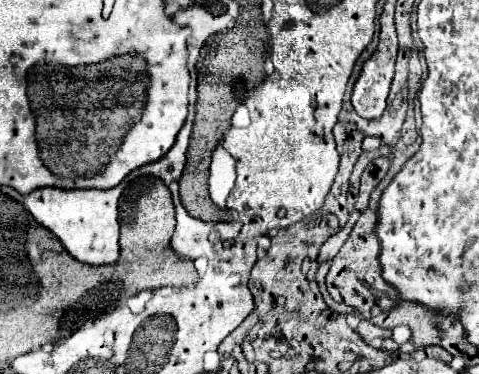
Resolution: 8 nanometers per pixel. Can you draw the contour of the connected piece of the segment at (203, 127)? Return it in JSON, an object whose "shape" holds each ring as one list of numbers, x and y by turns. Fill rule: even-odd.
{"shape":[[224,105,220,109,208,109,208,107,196,107,196,123,194,123,194,131,192,131,192,139,190,139,190,147,188,147,188,161,184,167,184,173,180,177,180,199,184,209,202,221,226,221,228,219,228,211,218,209,210,195,208,195,208,169,210,169,210,157,212,151,216,149,216,145,220,143,222,135,226,133,226,129,230,127,230,117,234,111,224,111]]}

